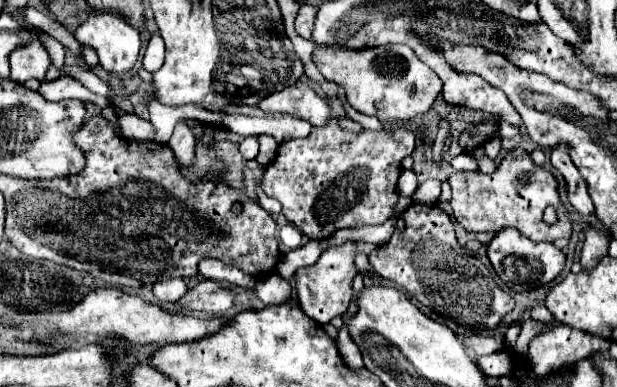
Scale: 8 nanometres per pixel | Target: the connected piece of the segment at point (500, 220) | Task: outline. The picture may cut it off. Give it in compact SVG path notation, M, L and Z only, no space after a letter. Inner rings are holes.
M517 148L507 152L499 162L497 172L491 176L485 176L481 172L453 172L447 182L453 190L451 208L455 220L467 232L497 232L499 228L513 226L521 234L537 242L571 238L571 222L565 218L553 174L537 166L525 150ZM547 206L553 206L557 212L555 224L547 224L543 220L543 212Z

